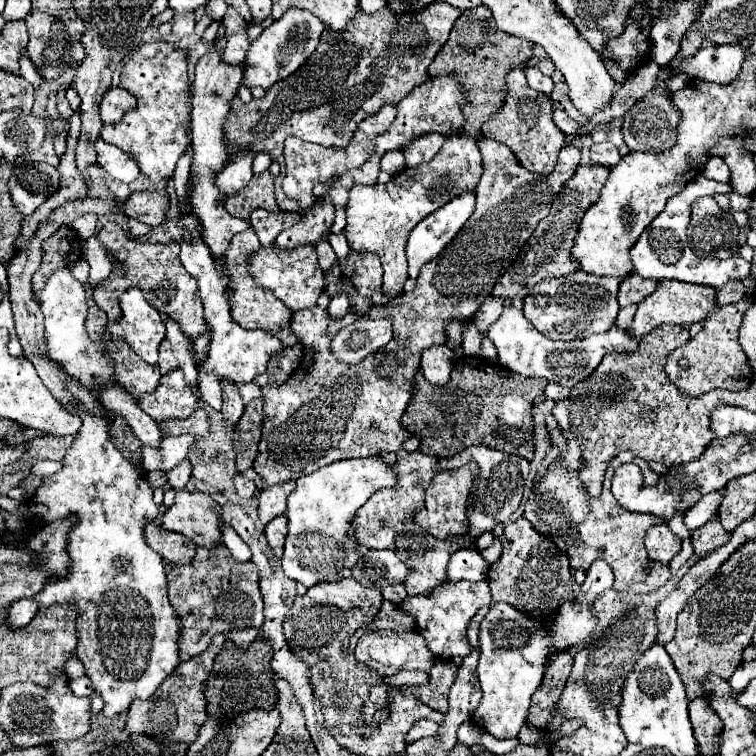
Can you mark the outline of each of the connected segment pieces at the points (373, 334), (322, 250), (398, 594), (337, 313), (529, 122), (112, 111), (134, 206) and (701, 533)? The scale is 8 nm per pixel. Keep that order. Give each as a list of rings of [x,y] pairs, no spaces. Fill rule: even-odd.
[[[360,318],[354,324],[342,328],[330,350],[344,364],[356,364],[366,358],[366,354],[382,348],[392,340],[392,324],[388,320],[368,320]]]
[[[319,241],[316,244],[316,252],[322,270],[328,270],[328,268],[334,266],[334,262],[336,262],[336,254],[334,254],[334,250],[328,242]]]
[[[392,584],[392,586],[382,588],[382,596],[384,596],[384,600],[390,600],[392,604],[400,604],[402,598],[406,596],[404,584]]]
[[[340,292],[338,298],[332,298],[332,302],[330,302],[330,306],[328,306],[328,312],[330,312],[330,316],[334,316],[334,318],[344,316],[348,310],[350,310],[350,298],[348,298],[348,294],[344,294],[344,292]]]
[[[518,68],[510,70],[506,74],[506,86],[508,86],[508,96],[504,100],[502,110],[482,124],[480,134],[484,138],[504,142],[528,172],[548,176],[556,166],[560,148],[566,144],[564,142],[564,138],[566,138],[564,132],[558,130],[558,126],[552,120],[554,106],[550,102],[550,94],[544,96],[544,94],[532,90],[526,84],[524,72],[518,70]]]
[[[114,86],[102,98],[100,116],[104,124],[108,124],[110,120],[120,120],[128,110],[134,110],[134,108],[136,108],[136,96],[120,86]]]
[[[134,192],[124,200],[122,208],[128,218],[134,218],[148,226],[156,226],[164,220],[166,202],[166,192]]]
[[[708,522],[706,526],[702,526],[702,528],[698,528],[698,530],[692,532],[694,552],[706,556],[712,550],[720,548],[722,544],[726,544],[728,538],[730,538],[730,534],[718,522]]]

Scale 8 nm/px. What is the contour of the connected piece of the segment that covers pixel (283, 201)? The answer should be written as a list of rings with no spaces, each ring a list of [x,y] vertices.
[[[276,188],[276,202],[278,202],[278,208],[284,212],[296,212],[298,210],[298,202],[288,198],[280,188]]]

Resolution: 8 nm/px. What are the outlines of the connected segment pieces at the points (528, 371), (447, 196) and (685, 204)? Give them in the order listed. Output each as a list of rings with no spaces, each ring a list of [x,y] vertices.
[[[508,306],[504,308],[502,316],[488,328],[488,338],[494,342],[498,350],[498,360],[504,368],[510,372],[522,374],[522,376],[534,376],[544,378],[548,382],[556,382],[560,386],[576,386],[576,382],[582,382],[596,370],[596,366],[602,362],[606,354],[630,354],[636,350],[638,340],[630,334],[626,328],[612,326],[604,334],[594,334],[584,340],[570,340],[570,342],[554,342],[548,340],[544,334],[540,334],[522,314],[522,310]]]
[[[452,136],[446,138],[444,146],[436,158],[428,164],[406,168],[404,172],[392,176],[386,184],[374,186],[352,186],[346,204],[346,228],[344,236],[354,252],[374,252],[384,268],[382,292],[388,298],[398,298],[404,292],[404,282],[408,280],[406,262],[406,242],[410,230],[424,220],[428,214],[436,212],[440,206],[450,202],[464,190],[474,190],[482,176],[482,158],[476,138]]]
[[[702,174],[696,176],[694,180],[688,182],[688,186],[672,196],[666,202],[664,212],[660,212],[656,216],[656,220],[652,220],[652,224],[648,226],[648,230],[644,230],[644,234],[640,234],[640,238],[636,240],[636,244],[630,250],[632,256],[632,264],[634,264],[634,272],[640,274],[642,278],[654,278],[654,280],[680,280],[680,282],[692,282],[692,284],[708,284],[714,288],[722,288],[728,280],[744,280],[746,276],[750,276],[750,268],[752,264],[746,262],[740,256],[732,256],[728,260],[716,260],[716,258],[704,258],[700,260],[690,244],[688,244],[688,224],[690,224],[690,210],[692,210],[692,202],[696,202],[696,198],[704,196],[713,196],[715,194],[728,194],[733,192],[730,184],[718,184],[712,182],[708,178],[704,178]]]

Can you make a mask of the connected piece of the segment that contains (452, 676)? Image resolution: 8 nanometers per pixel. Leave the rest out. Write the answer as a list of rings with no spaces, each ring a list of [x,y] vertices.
[[[438,660],[432,666],[432,670],[428,672],[430,674],[428,684],[424,684],[424,686],[404,686],[402,690],[408,692],[408,694],[414,694],[414,698],[424,702],[426,706],[446,714],[448,712],[448,692],[450,692],[450,686],[456,680],[456,670],[458,670],[458,666],[452,664],[450,660]]]

